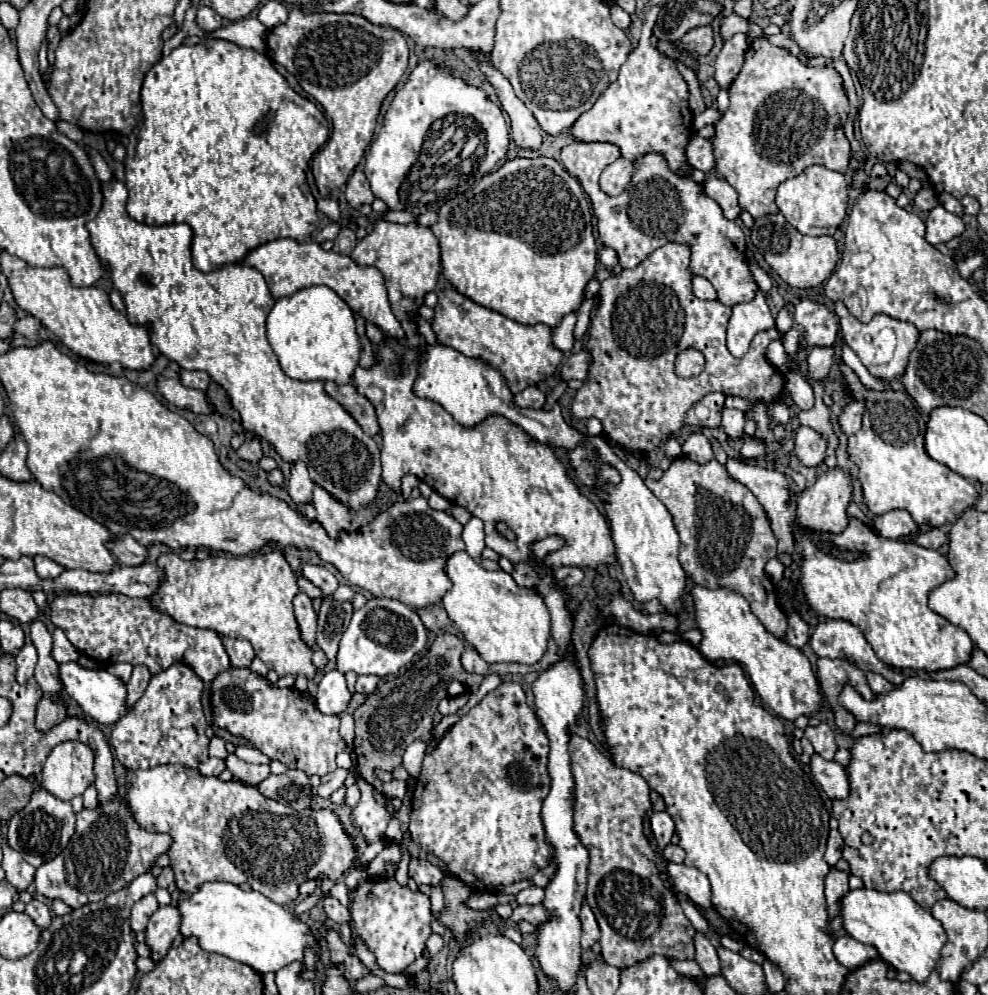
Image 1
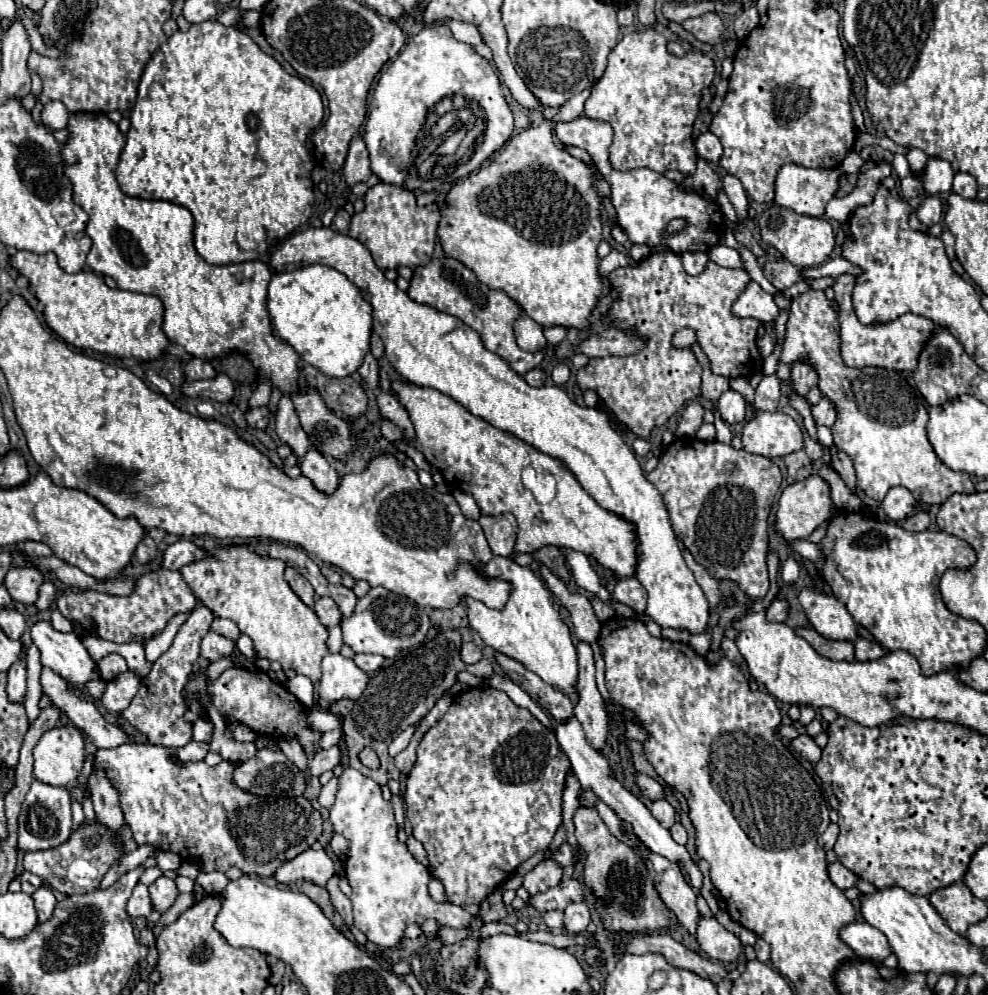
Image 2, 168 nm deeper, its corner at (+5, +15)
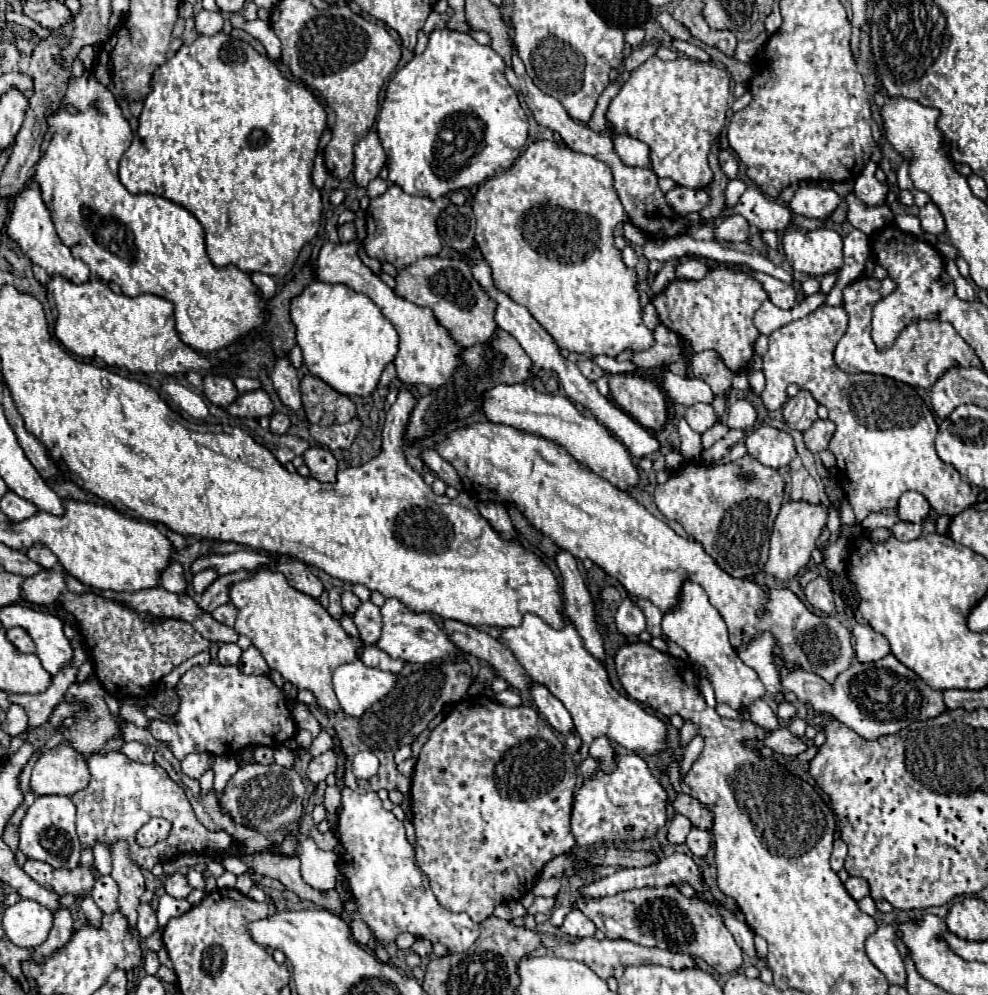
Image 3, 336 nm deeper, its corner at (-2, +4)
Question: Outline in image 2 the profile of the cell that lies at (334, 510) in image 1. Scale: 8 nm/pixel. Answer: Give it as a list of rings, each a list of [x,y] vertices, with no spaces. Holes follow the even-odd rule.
[[[308,449],[304,455],[304,461],[300,463],[302,475],[308,477],[316,489],[324,493],[332,493],[338,487],[338,473],[328,465],[322,453],[316,449]]]

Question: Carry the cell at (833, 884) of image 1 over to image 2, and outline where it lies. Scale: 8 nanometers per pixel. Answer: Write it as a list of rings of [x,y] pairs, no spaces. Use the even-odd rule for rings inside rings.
[[[832,863],[830,867],[828,867],[828,873],[830,873],[830,879],[832,879],[832,883],[836,885],[836,887],[840,887],[842,891],[844,889],[850,889],[850,887],[854,887],[856,885],[856,881],[858,881],[858,877],[850,871],[850,869],[846,869],[842,863]]]

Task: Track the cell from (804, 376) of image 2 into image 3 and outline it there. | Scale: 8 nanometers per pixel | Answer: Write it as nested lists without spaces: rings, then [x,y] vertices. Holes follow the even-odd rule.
[[[799,390],[799,394],[795,398],[789,398],[783,406],[783,418],[789,428],[803,432],[817,420],[817,406],[819,404],[811,392]]]

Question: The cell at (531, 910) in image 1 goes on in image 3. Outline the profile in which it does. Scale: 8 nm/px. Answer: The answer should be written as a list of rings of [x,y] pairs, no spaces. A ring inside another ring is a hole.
[[[675,886],[627,890],[605,898],[577,898],[573,908],[581,910],[611,940],[631,940],[641,946],[667,948],[705,960],[719,974],[731,974],[743,964],[743,950],[721,922],[717,910],[699,898],[685,898]]]

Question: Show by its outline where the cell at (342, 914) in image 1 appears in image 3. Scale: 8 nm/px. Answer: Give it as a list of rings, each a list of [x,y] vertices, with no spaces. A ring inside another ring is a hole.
[[[353,918],[351,920],[351,932],[353,932],[353,938],[359,942],[359,944],[367,944],[371,940],[371,932],[367,928],[367,924],[361,920],[361,918]]]

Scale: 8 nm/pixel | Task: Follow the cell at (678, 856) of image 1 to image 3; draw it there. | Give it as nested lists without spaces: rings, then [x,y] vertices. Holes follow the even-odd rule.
[[[691,828],[689,836],[687,836],[687,840],[685,840],[687,848],[689,848],[691,854],[697,856],[697,858],[703,858],[703,856],[707,854],[709,842],[711,842],[711,832],[699,830],[699,828]]]

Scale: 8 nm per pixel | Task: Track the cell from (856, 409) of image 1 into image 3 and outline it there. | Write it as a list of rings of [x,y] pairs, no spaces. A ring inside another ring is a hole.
[[[821,418],[815,420],[813,426],[803,432],[807,448],[815,454],[823,452],[829,446],[829,440],[831,440],[833,432],[835,432],[835,424],[831,420],[821,420]]]

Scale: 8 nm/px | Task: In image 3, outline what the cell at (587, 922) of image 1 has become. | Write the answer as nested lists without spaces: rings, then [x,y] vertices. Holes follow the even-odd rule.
[[[571,910],[569,914],[567,914],[567,918],[565,918],[565,922],[563,922],[563,926],[561,926],[561,932],[565,932],[565,934],[569,934],[571,938],[587,938],[587,936],[595,936],[595,924],[589,920],[589,918],[585,918],[579,910]]]

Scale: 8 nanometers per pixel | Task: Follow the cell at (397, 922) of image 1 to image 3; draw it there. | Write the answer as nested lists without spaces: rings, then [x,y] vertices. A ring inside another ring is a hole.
[[[347,786],[343,788],[343,804],[341,804],[339,822],[337,822],[337,838],[345,846],[345,854],[341,856],[341,870],[349,880],[349,888],[357,904],[357,914],[369,926],[377,944],[381,946],[391,944],[403,932],[409,932],[419,938],[427,938],[431,942],[441,942],[451,950],[451,954],[465,952],[475,944],[475,940],[479,938],[479,924],[475,924],[463,912],[453,914],[445,910],[437,902],[435,894],[431,892],[423,876],[423,870],[415,862],[415,850],[405,838],[403,822],[399,822],[393,812],[383,808],[377,792],[353,792]]]

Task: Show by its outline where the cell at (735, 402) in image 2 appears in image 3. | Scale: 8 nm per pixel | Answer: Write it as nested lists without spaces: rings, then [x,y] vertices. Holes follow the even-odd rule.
[[[737,400],[737,402],[733,402],[729,406],[729,410],[727,410],[727,422],[725,424],[727,424],[729,430],[737,428],[737,430],[749,432],[749,430],[753,430],[755,420],[757,420],[757,412],[751,406],[751,402]]]

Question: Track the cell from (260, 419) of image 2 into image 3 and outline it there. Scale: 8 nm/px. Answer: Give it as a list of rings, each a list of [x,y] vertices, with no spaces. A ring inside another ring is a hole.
[[[273,414],[271,422],[269,422],[269,432],[273,432],[273,434],[285,434],[289,424],[291,424],[291,420],[289,420],[287,414]]]

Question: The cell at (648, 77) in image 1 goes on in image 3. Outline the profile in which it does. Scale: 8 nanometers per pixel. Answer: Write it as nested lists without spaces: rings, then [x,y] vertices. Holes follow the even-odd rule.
[[[651,56],[629,74],[627,82],[611,100],[605,118],[617,134],[627,134],[649,146],[651,170],[659,178],[671,178],[685,188],[705,188],[713,178],[711,168],[707,164],[707,154],[717,134],[723,130],[727,98],[729,98],[729,76],[725,70],[709,62],[697,62],[683,56],[679,56],[673,62],[665,62],[657,56]]]

